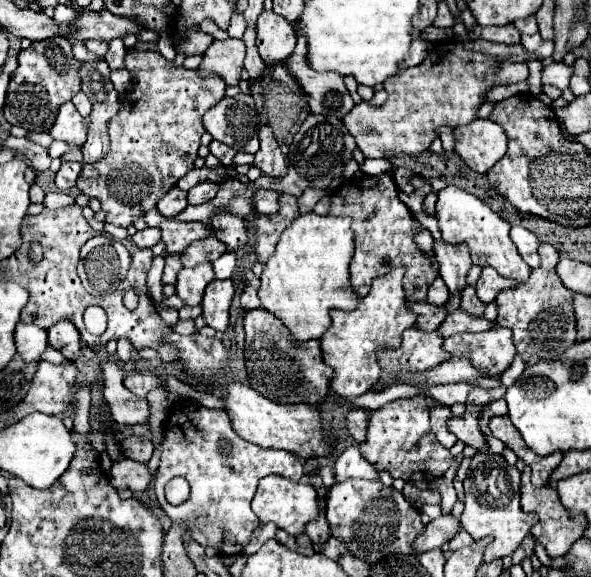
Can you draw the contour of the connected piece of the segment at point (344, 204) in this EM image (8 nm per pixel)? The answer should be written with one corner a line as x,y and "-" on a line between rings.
391,170
381,176
363,176
363,178
343,184
331,196
329,214
353,218
355,254
353,254
349,270
351,270
351,286
357,296
365,296
369,292
373,278
403,264
405,266
403,287
407,301
427,298
427,290
433,284
433,280
439,278
439,272
433,268
431,258
423,254
413,242
415,220
409,208
399,200
399,192
397,192

